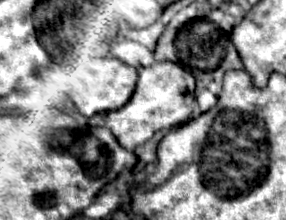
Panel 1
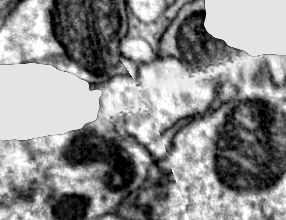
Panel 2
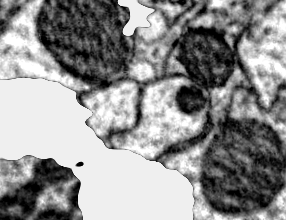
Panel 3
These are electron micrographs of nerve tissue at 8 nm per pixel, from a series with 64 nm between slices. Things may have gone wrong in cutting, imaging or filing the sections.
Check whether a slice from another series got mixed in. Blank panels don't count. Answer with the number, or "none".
none

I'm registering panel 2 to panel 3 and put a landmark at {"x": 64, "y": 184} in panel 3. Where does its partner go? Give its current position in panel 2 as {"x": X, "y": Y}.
{"x": 81, "y": 170}

